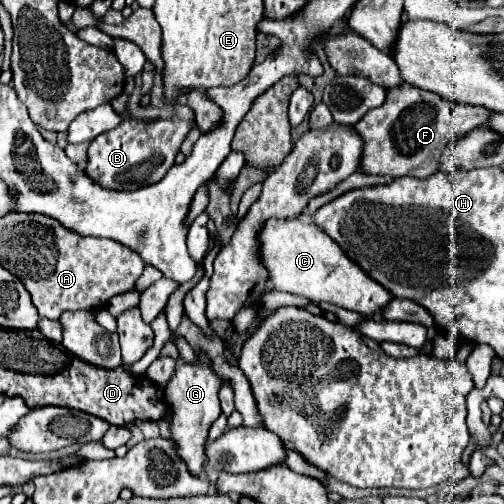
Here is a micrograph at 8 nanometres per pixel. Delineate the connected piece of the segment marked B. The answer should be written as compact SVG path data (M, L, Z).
M178 106L178 112L180 114L176 120L132 120L130 112L124 110L120 114L122 122L116 128L102 132L90 142L88 166L84 170L86 176L98 182L102 188L112 190L136 190L160 182L174 164L180 144L188 134L190 120L194 120L194 114L188 106Z

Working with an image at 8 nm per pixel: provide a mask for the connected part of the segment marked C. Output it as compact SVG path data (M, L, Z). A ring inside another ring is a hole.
M270 218L258 232L260 262L268 272L274 290L302 296L310 302L328 302L364 316L376 314L386 306L392 294L376 284L358 264L354 264L340 246L330 240L316 224L304 224L300 218Z

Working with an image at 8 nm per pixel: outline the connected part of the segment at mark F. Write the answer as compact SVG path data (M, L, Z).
M400 84L386 92L386 100L380 108L372 108L354 126L364 138L364 156L360 170L368 174L384 176L416 176L426 178L440 170L440 156L448 144L464 138L476 128L484 128L496 112L478 108L472 104L456 104L436 96L434 92L424 92L412 84Z

